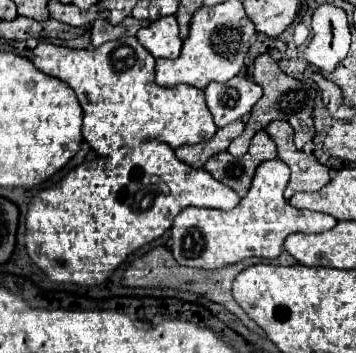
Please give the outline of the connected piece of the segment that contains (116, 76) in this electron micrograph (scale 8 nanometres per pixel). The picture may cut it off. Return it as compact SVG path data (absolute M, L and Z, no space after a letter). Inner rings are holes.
M123 36L87 50L69 50L49 42L39 42L33 50L33 64L43 74L65 82L75 90L85 114L83 138L99 156L107 156L111 148L137 146L143 140L159 140L171 148L179 148L185 144L207 142L217 132L203 90L189 86L157 86L153 82L155 58L137 42L135 36Z

